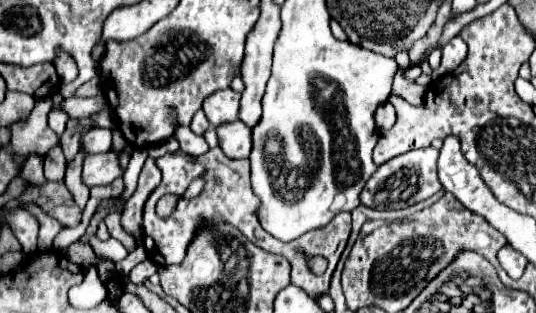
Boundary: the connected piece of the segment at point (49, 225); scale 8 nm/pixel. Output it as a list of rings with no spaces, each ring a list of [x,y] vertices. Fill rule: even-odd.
[[[26,205],[26,211],[32,211],[36,217],[38,217],[38,221],[40,221],[40,235],[38,235],[38,249],[40,251],[48,251],[50,247],[52,247],[52,241],[54,241],[54,237],[58,235],[58,231],[62,229],[62,225],[56,221],[56,219],[52,219],[52,217],[48,217],[46,213],[42,213],[38,207],[28,207]]]

